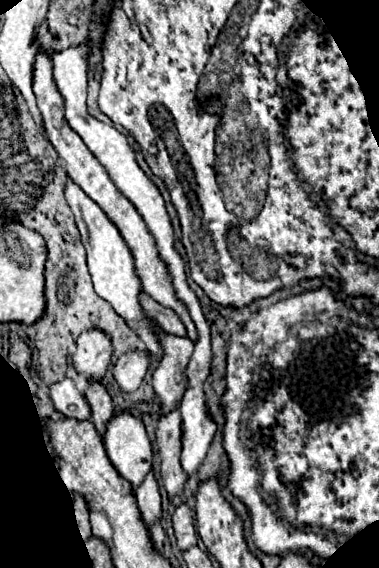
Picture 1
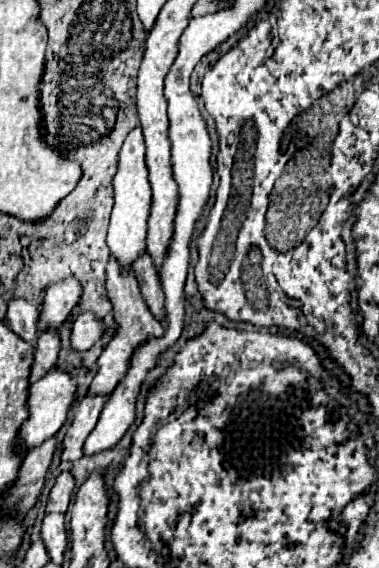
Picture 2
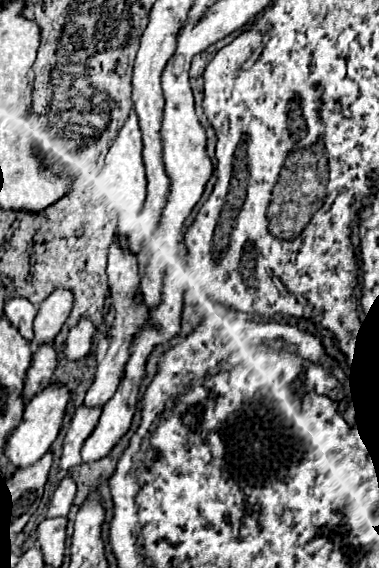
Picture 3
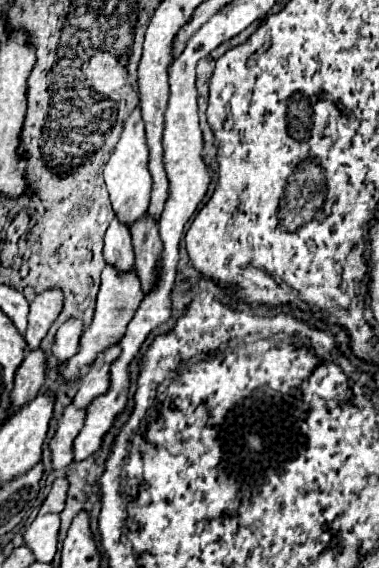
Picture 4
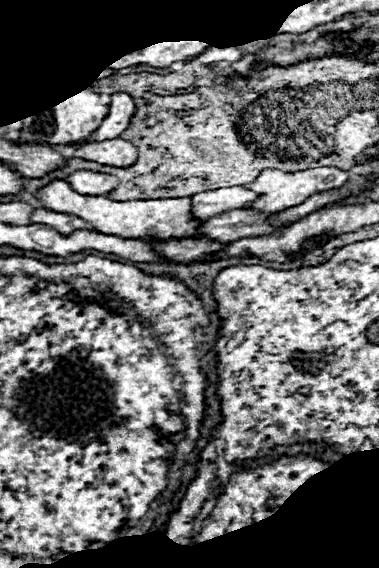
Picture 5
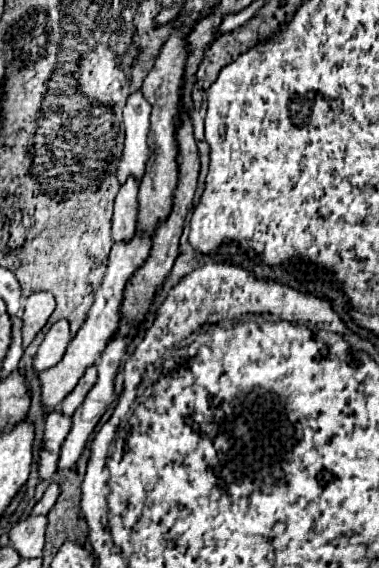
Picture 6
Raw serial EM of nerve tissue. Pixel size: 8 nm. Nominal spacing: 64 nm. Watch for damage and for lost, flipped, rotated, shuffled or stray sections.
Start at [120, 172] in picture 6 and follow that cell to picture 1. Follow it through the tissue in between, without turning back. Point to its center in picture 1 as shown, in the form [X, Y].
[111, 265]

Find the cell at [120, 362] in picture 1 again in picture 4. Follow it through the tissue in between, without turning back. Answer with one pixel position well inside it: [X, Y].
[66, 343]

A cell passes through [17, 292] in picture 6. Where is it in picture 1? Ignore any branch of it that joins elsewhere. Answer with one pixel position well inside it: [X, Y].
[69, 401]

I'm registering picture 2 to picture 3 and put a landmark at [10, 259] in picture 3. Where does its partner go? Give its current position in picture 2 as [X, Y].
[6, 255]

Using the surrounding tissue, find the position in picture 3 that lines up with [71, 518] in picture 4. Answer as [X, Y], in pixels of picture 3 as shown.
[75, 522]

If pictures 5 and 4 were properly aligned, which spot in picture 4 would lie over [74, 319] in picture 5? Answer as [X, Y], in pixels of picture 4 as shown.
[184, 405]

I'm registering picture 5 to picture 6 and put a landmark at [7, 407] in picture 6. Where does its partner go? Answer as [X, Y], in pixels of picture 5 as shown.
[12, 153]

